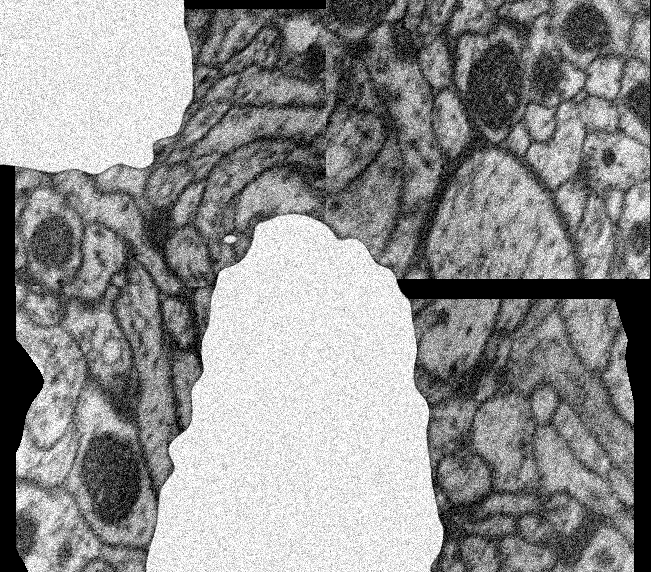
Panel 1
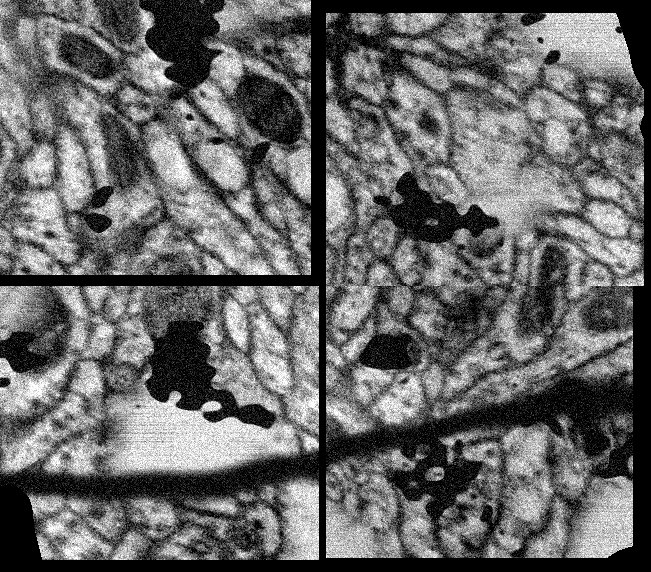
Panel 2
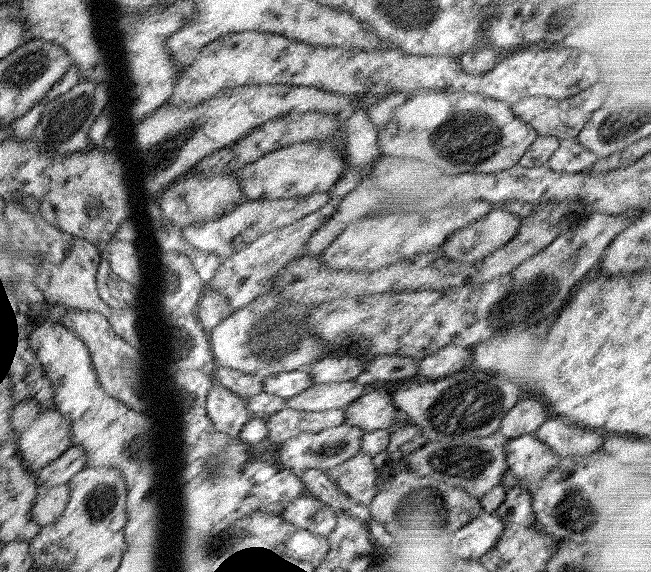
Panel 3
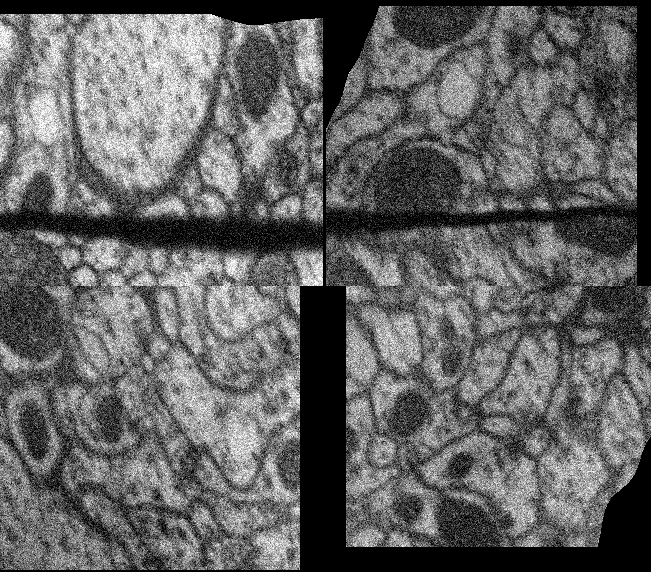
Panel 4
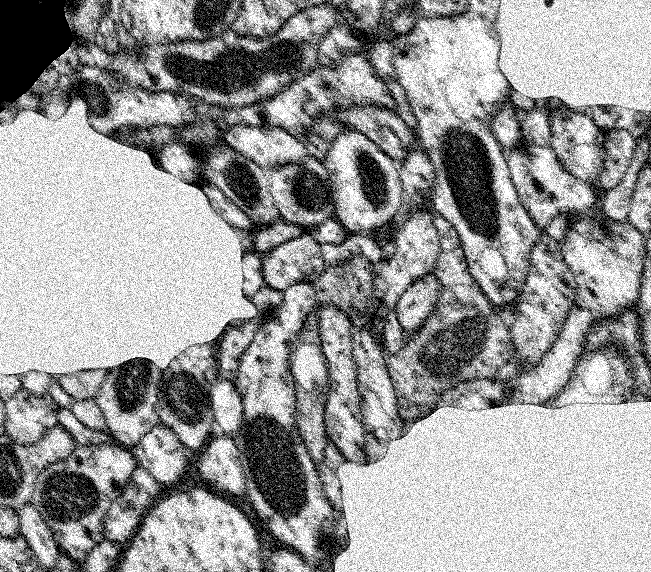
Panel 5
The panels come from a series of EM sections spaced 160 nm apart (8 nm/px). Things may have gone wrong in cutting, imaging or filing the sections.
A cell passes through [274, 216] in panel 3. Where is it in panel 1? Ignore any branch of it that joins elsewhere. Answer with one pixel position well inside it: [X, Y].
[230, 175]

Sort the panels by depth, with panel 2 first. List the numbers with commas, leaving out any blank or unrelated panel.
2, 5, 3, 1, 4

